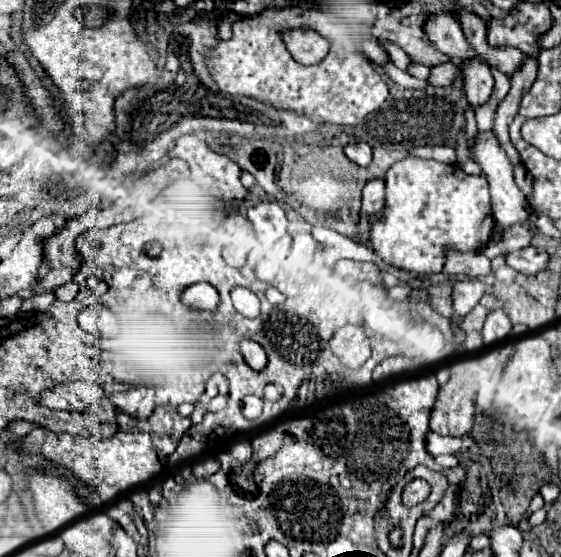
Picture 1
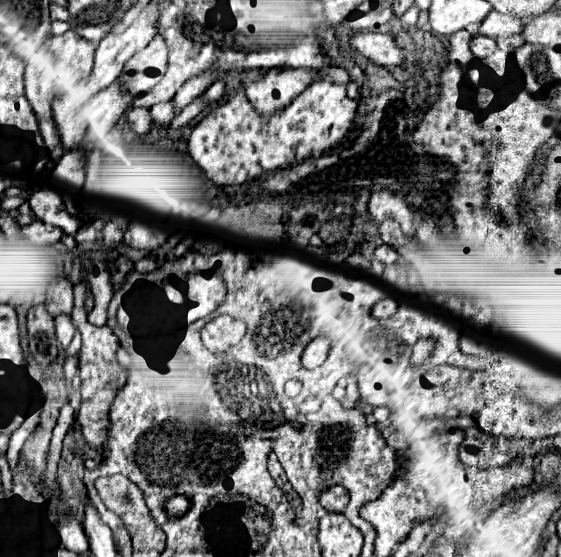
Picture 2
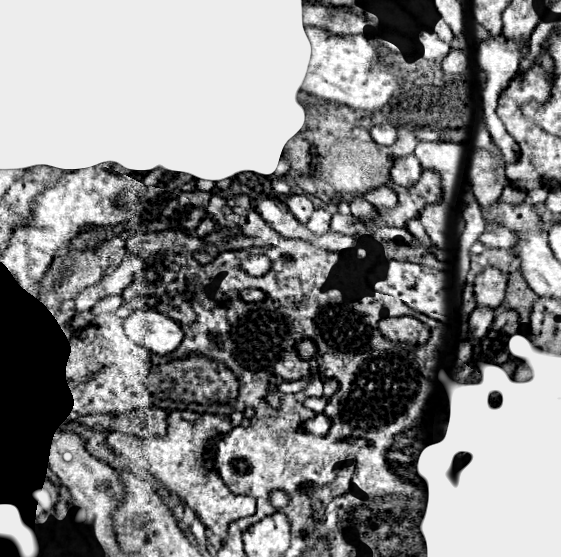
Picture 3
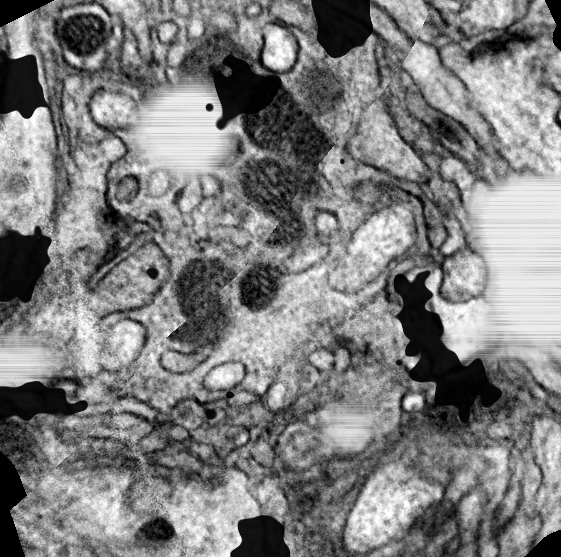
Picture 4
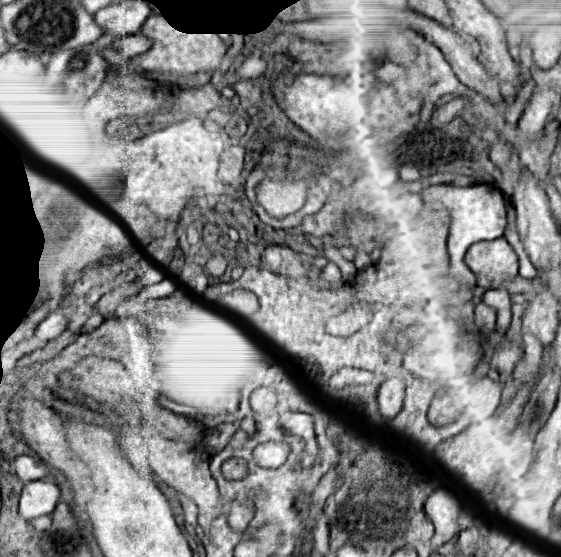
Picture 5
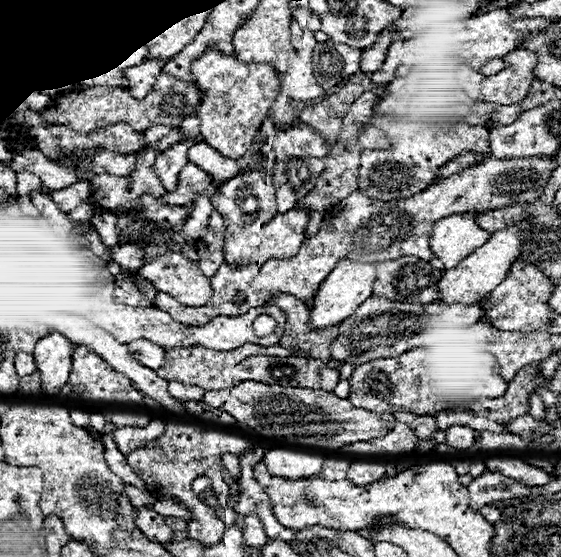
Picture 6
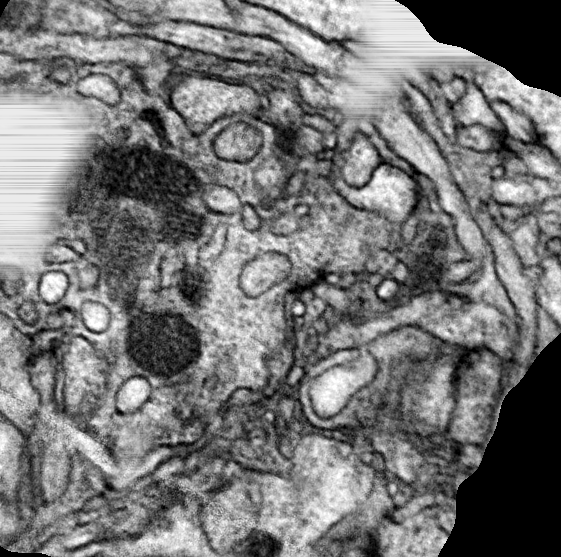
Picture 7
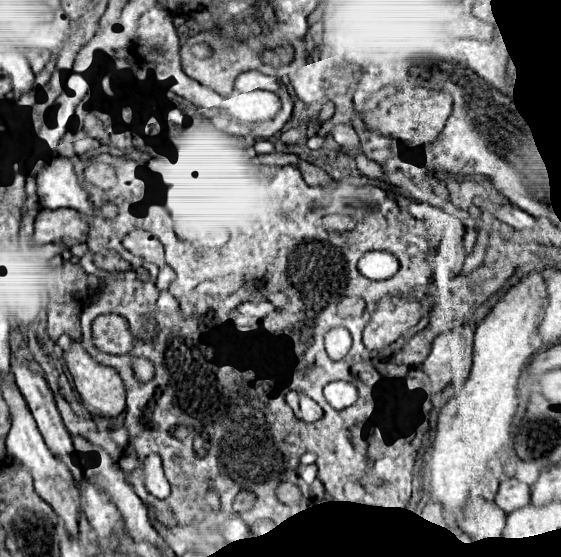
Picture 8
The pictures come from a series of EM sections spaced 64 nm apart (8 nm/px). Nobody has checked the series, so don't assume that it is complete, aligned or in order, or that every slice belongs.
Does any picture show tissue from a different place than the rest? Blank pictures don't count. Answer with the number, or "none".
6

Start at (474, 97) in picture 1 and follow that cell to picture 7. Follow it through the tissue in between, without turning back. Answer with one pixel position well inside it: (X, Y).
(555, 296)

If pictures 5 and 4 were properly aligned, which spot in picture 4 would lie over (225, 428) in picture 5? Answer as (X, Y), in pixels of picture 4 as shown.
(134, 229)

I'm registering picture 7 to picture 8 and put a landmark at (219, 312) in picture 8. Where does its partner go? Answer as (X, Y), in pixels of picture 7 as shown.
(190, 240)

